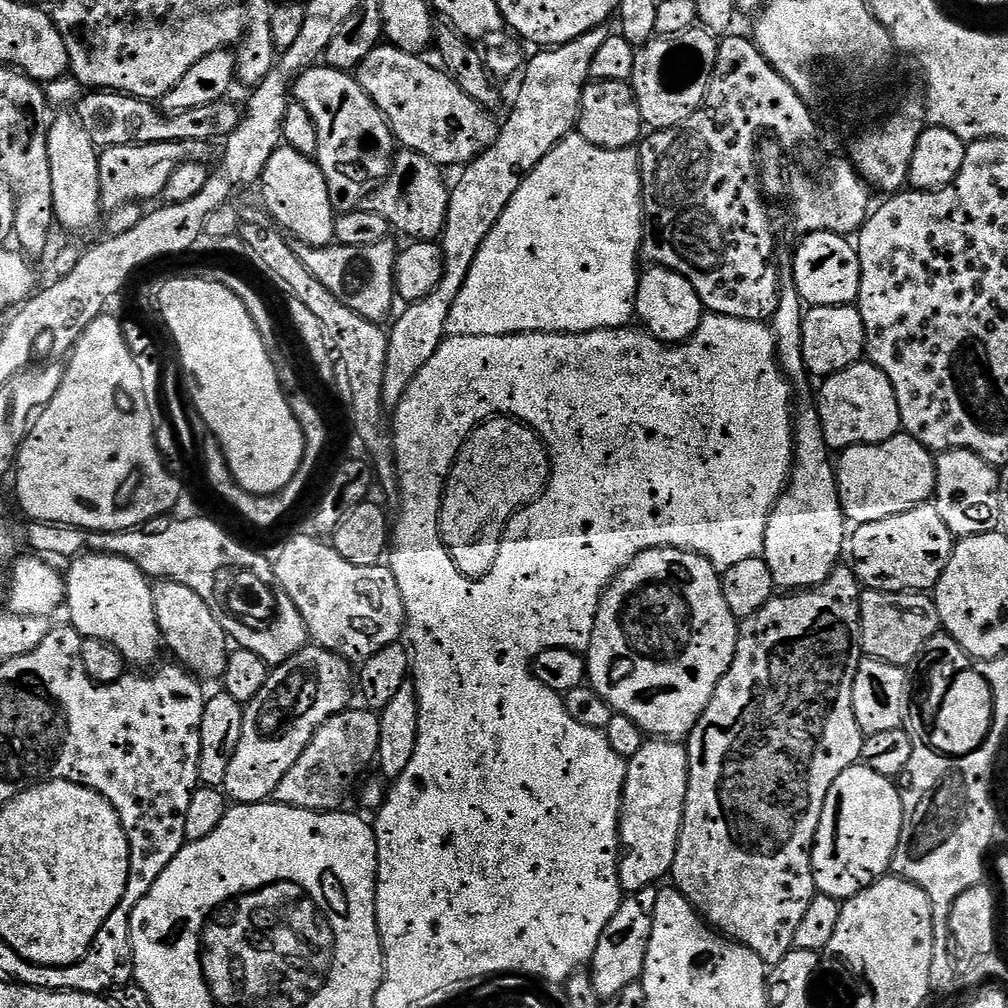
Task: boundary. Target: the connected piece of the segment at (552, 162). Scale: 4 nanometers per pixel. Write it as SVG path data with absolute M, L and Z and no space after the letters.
M569 134L554 146L554 150L550 150L550 154L546 154L546 158L542 158L542 162L538 162L536 169L528 176L524 177L524 181L518 186L518 190L514 194L514 198L510 198L510 202L506 206L504 213L498 218L498 222L494 226L494 230L490 230L490 234L486 238L486 242L482 242L482 246L478 250L478 254L474 258L474 262L470 266L470 270L466 274L466 280L462 286L462 290L458 290L458 298L454 298L454 306L450 310L450 318L446 322L446 333L448 336L518 336L521 334L579 334L582 332L607 332L614 328L626 328L633 323L636 315L636 286L638 283L638 267L636 268L636 255L641 255L642 245L646 240L646 217L644 215L644 198L642 195L642 181L640 178L640 153L635 147L624 149L600 149L598 146L591 145L582 136L577 134Z

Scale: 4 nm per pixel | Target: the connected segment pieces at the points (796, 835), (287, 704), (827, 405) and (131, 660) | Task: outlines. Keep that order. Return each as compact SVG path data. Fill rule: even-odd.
M837 566L816 587L796 590L791 594L773 595L772 599L766 602L766 606L762 606L762 610L747 616L739 625L736 634L736 649L730 670L726 670L726 674L718 682L706 710L686 737L688 793L684 803L684 825L680 828L680 841L670 873L671 883L713 929L719 930L737 944L745 944L750 950L754 950L754 954L762 958L765 966L775 966L779 960L784 959L786 953L793 951L794 933L798 930L810 902L818 895L812 869L812 844L816 841L822 806L826 806L826 794L830 794L830 786L834 786L842 770L860 763L862 742L866 734L858 726L858 718L854 714L852 691L858 663L861 591L862 585L851 567Z
M305 646L286 662L275 665L268 673L266 686L258 690L250 703L243 705L242 738L238 738L238 750L234 750L234 758L230 758L230 770L226 770L226 782L223 786L229 801L238 804L265 803L275 793L282 778L286 778L290 766L294 766L294 762L302 758L302 750L310 746L316 731L329 718L345 711L353 703L352 696L354 700L353 665L322 647Z
M861 362L842 370L838 374L827 377L820 388L820 425L829 449L843 450L859 444L881 444L894 438L900 431L900 411L898 398L894 398L894 386L890 386L890 378L882 374L882 370L871 362Z
M81 554L71 561L72 564L66 571L66 612L68 608L68 616L71 627L80 633L81 637L90 640L101 640L107 644L113 644L120 653L123 654L125 661L129 665L132 664L148 664L156 656L156 651L161 651L162 641L160 639L160 627L156 621L156 611L154 610L154 598L152 597L152 584L149 577L144 575L142 570L138 570L138 566L134 566L134 562L130 562L121 556L105 556L103 554Z

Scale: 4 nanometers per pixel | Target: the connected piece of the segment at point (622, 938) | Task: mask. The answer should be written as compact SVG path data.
M643 888L629 892L621 899L618 914L606 922L606 930L598 938L598 950L590 961L590 975L594 990L601 998L615 998L626 986L637 983L643 977L646 950L650 946L650 934L654 930L654 902L657 889Z

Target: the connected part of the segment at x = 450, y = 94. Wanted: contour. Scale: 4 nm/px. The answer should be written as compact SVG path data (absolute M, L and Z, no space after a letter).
M378 46L354 69L354 75L362 90L366 90L366 94L374 102L374 106L382 110L382 114L392 127L395 143L401 149L422 154L431 164L441 169L449 170L448 168L456 167L459 169L469 164L475 156L482 155L496 141L496 136L500 133L500 124L491 116L492 112L487 107L468 97L448 72L439 67L431 68L419 59L421 59L419 55L405 52L401 48Z

